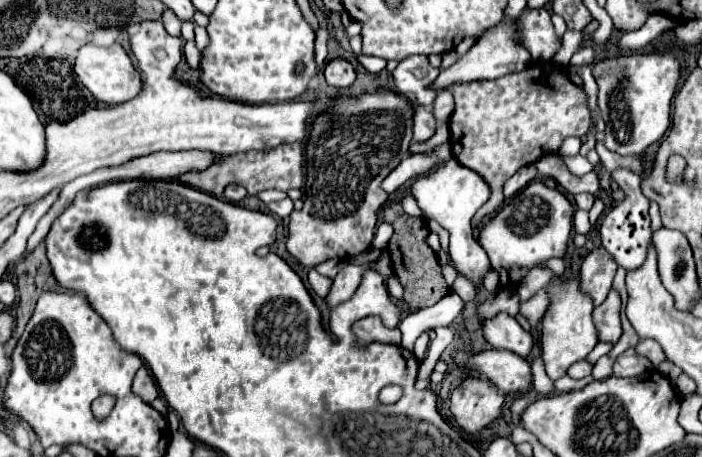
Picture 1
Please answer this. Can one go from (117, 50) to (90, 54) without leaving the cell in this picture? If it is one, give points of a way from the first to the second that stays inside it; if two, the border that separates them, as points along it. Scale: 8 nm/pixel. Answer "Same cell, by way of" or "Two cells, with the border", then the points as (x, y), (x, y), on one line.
Same cell, by way of (105, 57)

